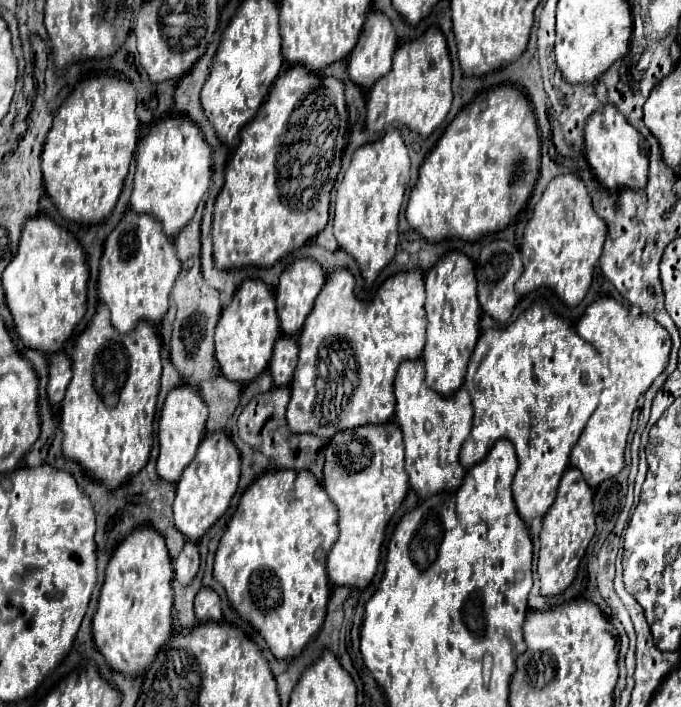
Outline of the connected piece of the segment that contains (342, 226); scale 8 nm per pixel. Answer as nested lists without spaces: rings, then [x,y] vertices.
[[[389,128],[381,140],[365,144],[353,154],[343,182],[339,184],[333,216],[335,240],[341,250],[355,258],[367,290],[371,290],[379,272],[395,256],[399,242],[397,222],[405,188],[409,184],[409,168],[409,152],[403,144],[401,134],[399,130]]]

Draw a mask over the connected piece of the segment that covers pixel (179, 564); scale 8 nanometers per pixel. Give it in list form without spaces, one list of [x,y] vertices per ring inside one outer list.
[[[187,542],[181,550],[181,556],[175,560],[175,580],[183,586],[191,584],[199,572],[199,550],[197,544]]]

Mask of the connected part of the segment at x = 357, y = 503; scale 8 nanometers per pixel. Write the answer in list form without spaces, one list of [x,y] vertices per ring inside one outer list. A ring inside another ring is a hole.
[[[389,420],[385,424],[371,424],[353,428],[349,432],[339,432],[329,446],[325,448],[325,470],[323,470],[323,488],[329,494],[329,498],[335,502],[339,510],[339,538],[333,544],[329,556],[327,556],[327,574],[329,582],[333,586],[347,586],[363,590],[371,584],[381,556],[381,546],[385,540],[385,530],[389,520],[393,518],[395,510],[401,506],[401,502],[407,496],[409,482],[407,472],[403,468],[403,436],[401,428]]]

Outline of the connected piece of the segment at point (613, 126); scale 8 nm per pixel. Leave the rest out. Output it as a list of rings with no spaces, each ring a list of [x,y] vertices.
[[[605,104],[595,110],[583,128],[585,138],[585,156],[595,174],[595,178],[605,188],[623,188],[629,186],[633,190],[645,188],[647,184],[647,168],[649,168],[649,146],[643,136],[625,120],[625,116],[613,104]]]

